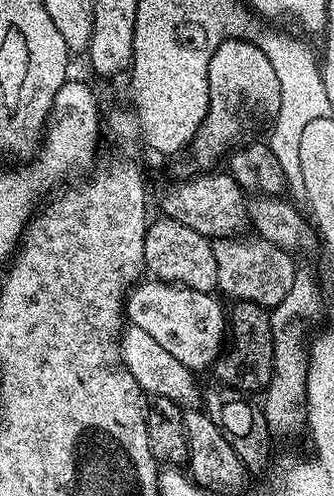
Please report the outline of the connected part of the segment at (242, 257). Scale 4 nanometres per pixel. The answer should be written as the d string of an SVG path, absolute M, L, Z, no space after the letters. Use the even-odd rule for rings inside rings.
M236 235L211 241L213 259L217 261L217 289L224 298L232 297L232 302L248 301L270 311L285 299L289 287L293 287L297 265L291 262L293 257L288 250L262 239L254 240L250 241L247 235Z

